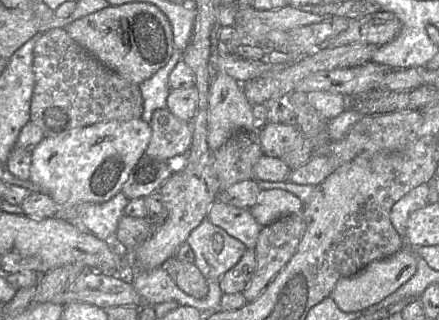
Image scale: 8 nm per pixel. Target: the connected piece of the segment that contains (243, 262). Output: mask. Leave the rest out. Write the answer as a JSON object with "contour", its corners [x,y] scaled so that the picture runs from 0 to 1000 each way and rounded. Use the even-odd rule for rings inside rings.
{"contour":[[[563,778],[549,813],[501,872],[508,919],[551,916],[572,881],[585,841],[579,778]]]}

